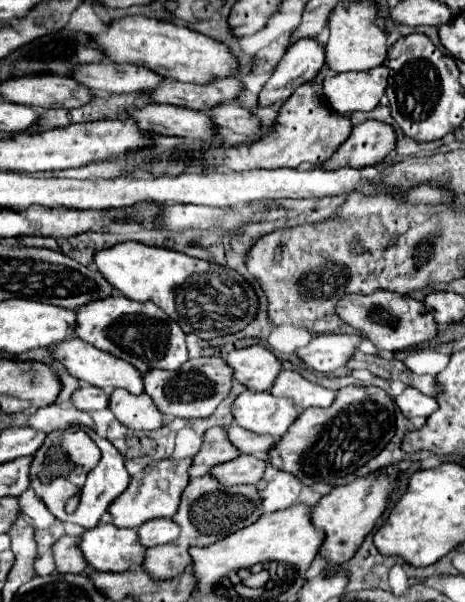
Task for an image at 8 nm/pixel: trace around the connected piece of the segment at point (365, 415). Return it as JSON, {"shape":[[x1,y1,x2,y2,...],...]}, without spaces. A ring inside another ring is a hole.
{"shape":[[347,386,337,390,337,396,331,408,307,408,297,420,289,426,287,434,283,434,275,446,269,450,269,462,299,478,305,486,313,486,315,482,333,484,341,478,353,474,361,466,365,466,371,458,375,458,393,438,395,434,395,402,381,388,375,386]]}

